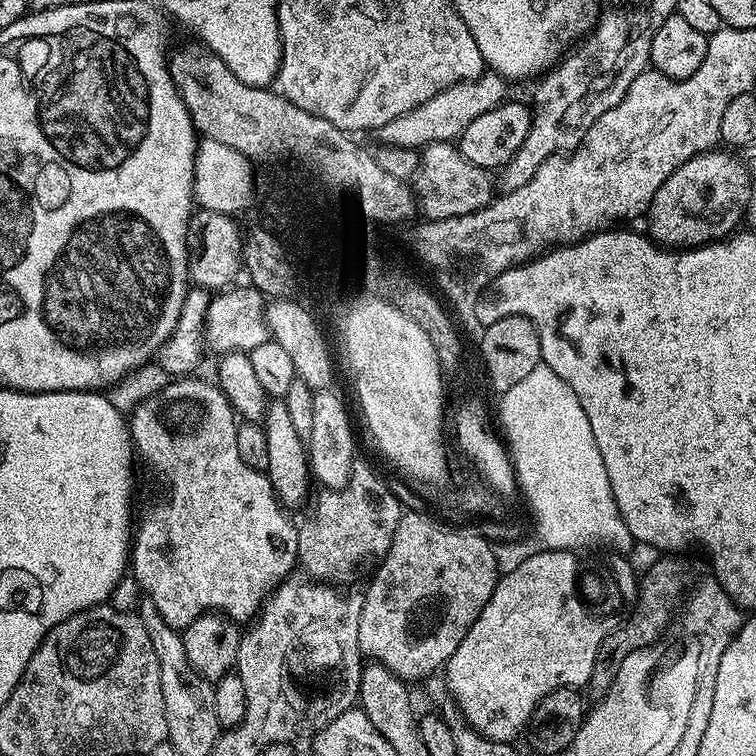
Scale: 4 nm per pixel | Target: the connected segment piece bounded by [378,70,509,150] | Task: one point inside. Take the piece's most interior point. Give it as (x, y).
(445, 117)

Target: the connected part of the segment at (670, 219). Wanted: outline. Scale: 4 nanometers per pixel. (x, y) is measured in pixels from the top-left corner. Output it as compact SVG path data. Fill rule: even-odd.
M709 150L682 162L682 166L678 166L678 170L674 170L662 186L658 186L658 194L654 194L654 202L646 213L647 235L657 244L673 250L701 248L703 244L714 244L731 236L741 227L740 219L752 200L752 180L754 176L748 171L747 164L739 155L728 150Z

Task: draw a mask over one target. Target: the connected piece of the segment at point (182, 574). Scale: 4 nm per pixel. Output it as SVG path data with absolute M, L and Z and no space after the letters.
M176 378L168 383L158 394L146 398L127 417L128 432L132 435L132 447L135 455L144 459L144 464L157 476L158 479L164 480L164 488L168 493L165 494L164 500L157 504L152 504L144 512L144 521L137 523L134 528L134 539L130 549L130 572L136 575L136 584L144 591L143 595L154 606L158 606L158 614L166 618L170 627L182 630L194 622L204 612L222 612L237 622L248 622L255 617L256 613L263 609L271 591L277 584L293 575L294 569L298 564L298 524L287 516L285 509L282 507L281 497L273 488L270 480L264 472L254 470L242 462L238 455L238 434L236 426L238 417L232 411L230 402L226 399L223 392L215 383L207 384L204 380L192 380L196 378Z

